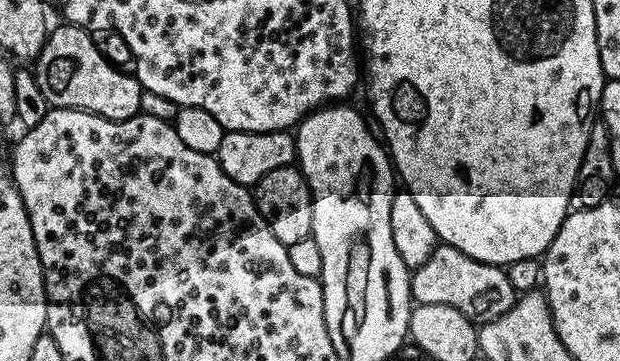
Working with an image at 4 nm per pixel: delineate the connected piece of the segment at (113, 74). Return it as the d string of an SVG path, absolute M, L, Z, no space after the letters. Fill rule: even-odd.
M68 22L62 28L54 27L45 39L43 50L35 61L35 75L43 98L54 108L78 108L94 112L108 120L126 120L141 112L141 83L136 75L120 72L97 49L92 35L84 28Z

